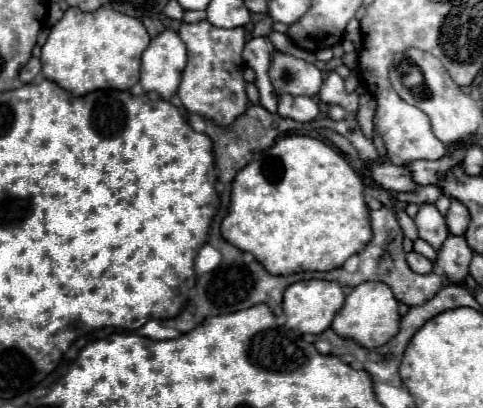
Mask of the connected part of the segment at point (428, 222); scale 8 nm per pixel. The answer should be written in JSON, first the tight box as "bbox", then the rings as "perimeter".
{"bbox":[414,203,448,249],"perimeter":[[[424,203],[424,205],[420,205],[420,211],[416,213],[414,223],[418,227],[418,237],[424,239],[426,243],[430,243],[434,249],[440,249],[440,245],[448,237],[448,229],[446,229],[446,223],[444,223],[444,217],[440,215],[440,211],[434,205]]]}

